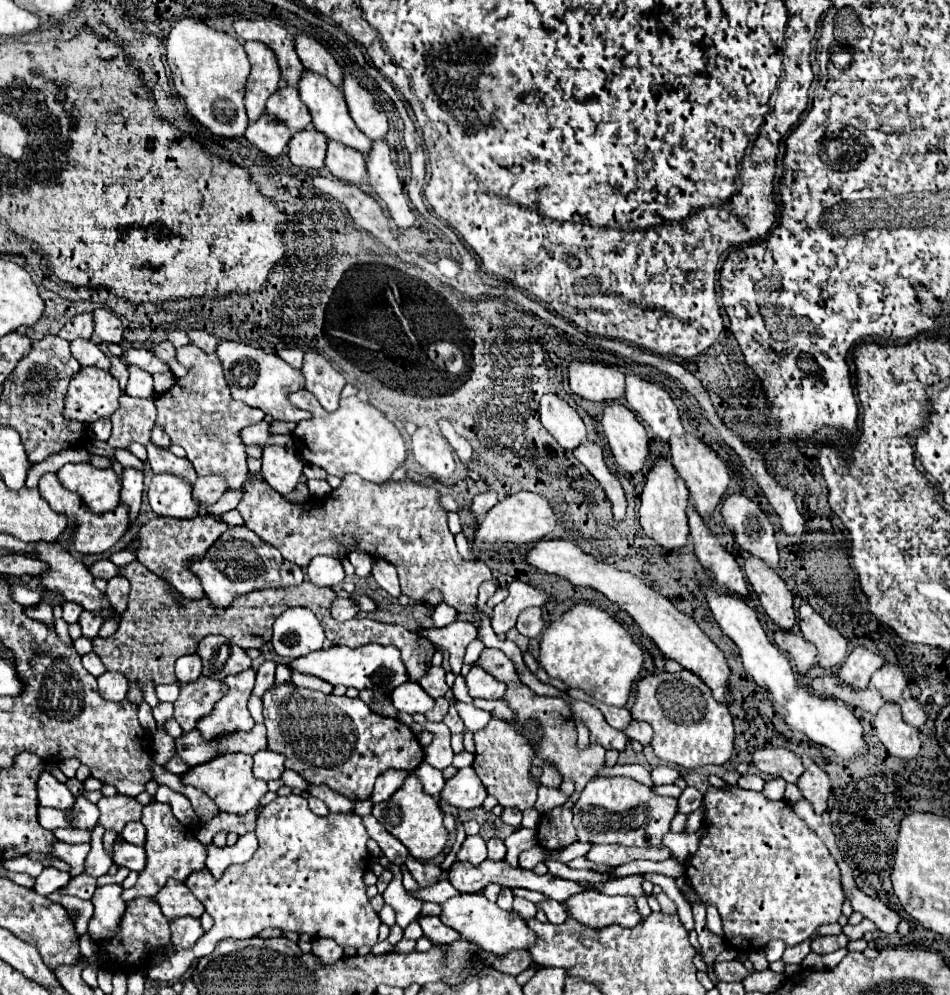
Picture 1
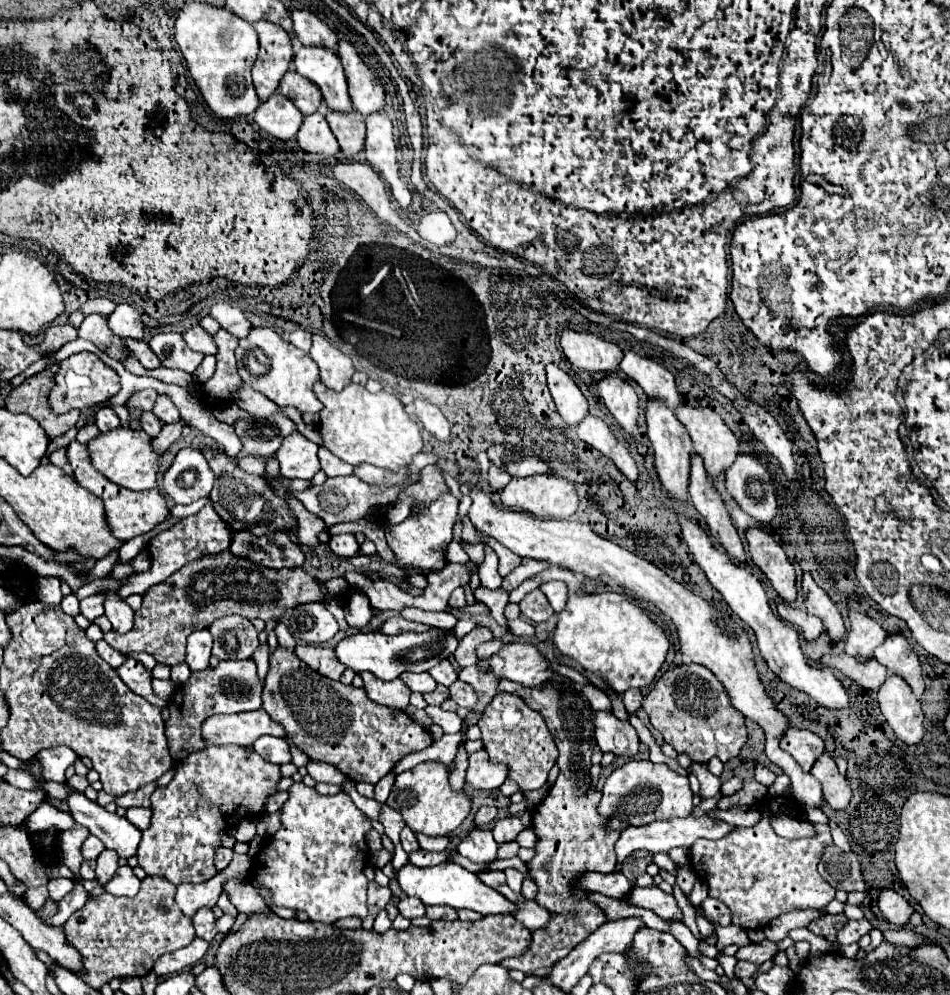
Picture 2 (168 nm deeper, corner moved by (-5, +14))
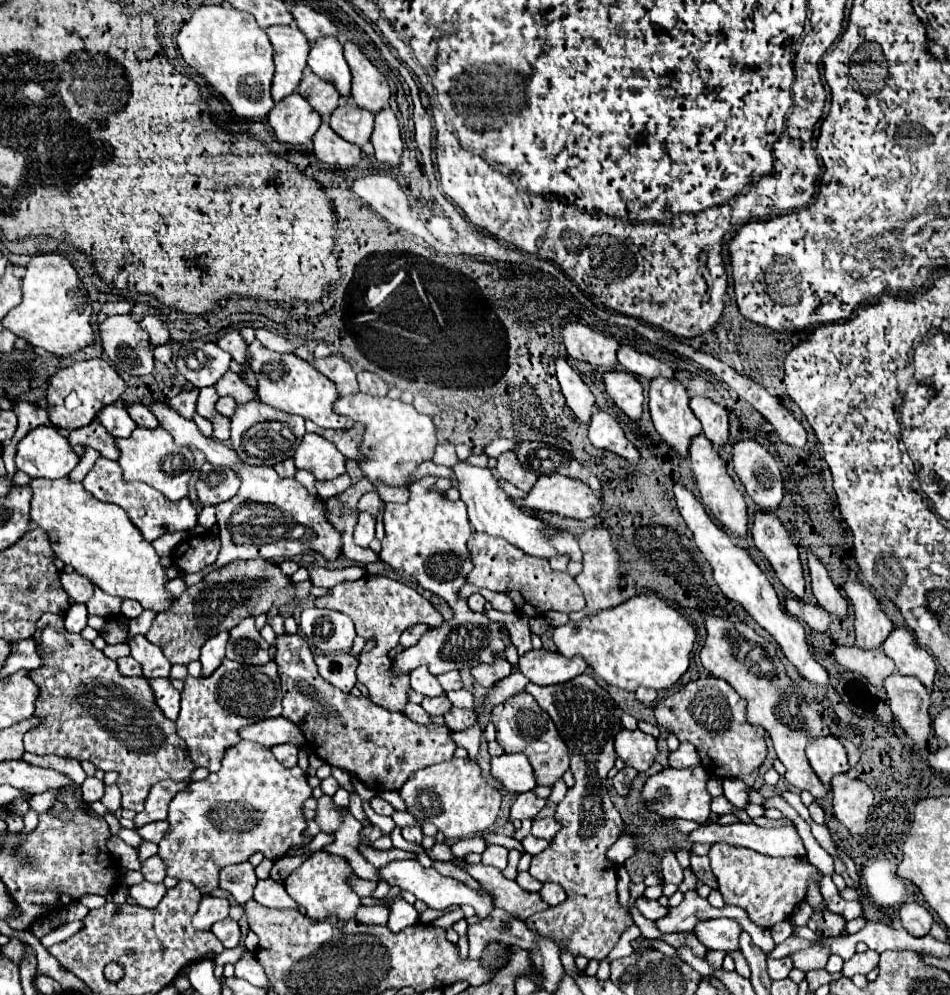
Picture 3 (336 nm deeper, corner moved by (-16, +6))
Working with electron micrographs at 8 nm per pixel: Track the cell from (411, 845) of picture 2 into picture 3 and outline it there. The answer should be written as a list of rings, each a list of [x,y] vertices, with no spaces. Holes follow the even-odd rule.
[[[408,826],[408,828],[402,828],[402,836],[408,840],[408,842],[414,842],[414,844],[422,844],[422,838],[424,838],[424,834],[422,834],[422,830],[418,828],[418,826]]]

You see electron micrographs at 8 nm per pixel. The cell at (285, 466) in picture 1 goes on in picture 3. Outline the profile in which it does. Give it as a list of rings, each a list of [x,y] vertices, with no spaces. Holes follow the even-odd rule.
[[[304,434],[294,454],[294,462],[296,468],[312,472],[318,482],[334,480],[346,472],[344,468],[346,458],[336,450],[332,442],[318,434]]]

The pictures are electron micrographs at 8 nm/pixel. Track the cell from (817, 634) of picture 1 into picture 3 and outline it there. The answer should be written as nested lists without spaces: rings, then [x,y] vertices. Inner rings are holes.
[[[808,554],[808,568],[810,568],[810,580],[812,580],[812,592],[818,600],[818,606],[824,608],[828,614],[844,620],[848,618],[848,602],[846,598],[836,590],[836,586],[832,584],[826,568],[822,566],[822,562],[814,556]]]

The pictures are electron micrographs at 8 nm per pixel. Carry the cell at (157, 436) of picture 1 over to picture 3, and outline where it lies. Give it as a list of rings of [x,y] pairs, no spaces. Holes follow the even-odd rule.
[[[190,390],[190,392],[180,392],[174,398],[170,398],[166,402],[166,406],[170,406],[172,410],[176,410],[180,416],[192,420],[192,416],[196,414],[196,398],[198,398],[198,390]]]

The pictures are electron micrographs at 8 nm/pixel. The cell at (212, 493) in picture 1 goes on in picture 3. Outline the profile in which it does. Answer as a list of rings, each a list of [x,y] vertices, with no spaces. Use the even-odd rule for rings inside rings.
[[[288,458],[288,460],[280,462],[280,464],[274,464],[274,470],[280,476],[284,476],[284,478],[294,478],[294,474],[296,474],[296,466],[294,466],[294,460],[292,458]]]

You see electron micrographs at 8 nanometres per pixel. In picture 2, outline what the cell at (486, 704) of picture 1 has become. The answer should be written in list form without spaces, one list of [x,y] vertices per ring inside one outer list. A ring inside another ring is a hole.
[[[501,680],[499,688],[503,692],[513,692],[525,698],[533,710],[541,712],[545,718],[557,750],[557,766],[559,766],[559,778],[551,786],[551,794],[533,810],[533,832],[537,836],[535,844],[535,856],[527,862],[527,870],[531,880],[539,886],[537,902],[543,904],[551,914],[557,914],[549,926],[543,926],[541,930],[531,932],[531,944],[529,950],[521,958],[507,958],[501,962],[507,970],[521,970],[525,974],[537,974],[545,976],[549,968],[565,958],[579,942],[583,942],[589,934],[593,934],[601,924],[605,924],[607,916],[605,912],[587,898],[575,898],[577,890],[577,878],[581,878],[587,872],[601,872],[609,874],[615,868],[615,850],[613,844],[621,836],[621,830],[609,830],[609,820],[601,814],[597,814],[597,806],[601,802],[601,792],[597,792],[591,786],[591,754],[589,750],[589,738],[593,738],[593,708],[583,696],[581,686],[571,686],[565,682],[551,680],[549,686],[541,688],[525,688],[517,682]]]

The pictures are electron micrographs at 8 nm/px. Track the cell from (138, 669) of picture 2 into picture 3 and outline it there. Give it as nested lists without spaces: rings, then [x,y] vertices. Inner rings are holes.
[[[146,678],[152,692],[154,692],[154,700],[160,706],[160,710],[170,718],[176,720],[178,718],[178,710],[180,710],[180,692],[176,692],[170,684],[168,678]]]

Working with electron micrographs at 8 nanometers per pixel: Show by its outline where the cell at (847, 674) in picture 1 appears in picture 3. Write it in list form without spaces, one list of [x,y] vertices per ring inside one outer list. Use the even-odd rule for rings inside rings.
[[[846,582],[844,592],[854,608],[854,628],[856,628],[856,646],[862,650],[876,650],[892,634],[894,624],[880,610],[874,594],[858,582]]]

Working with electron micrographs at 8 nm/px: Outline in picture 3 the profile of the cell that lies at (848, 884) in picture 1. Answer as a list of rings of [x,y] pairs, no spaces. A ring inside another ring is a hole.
[[[904,904],[900,908],[900,922],[912,936],[926,936],[934,918],[932,914],[920,904]]]

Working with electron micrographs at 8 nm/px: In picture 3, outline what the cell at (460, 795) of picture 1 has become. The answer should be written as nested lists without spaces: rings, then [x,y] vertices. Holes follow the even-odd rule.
[[[502,754],[490,760],[492,776],[508,790],[508,792],[530,792],[536,786],[532,768],[524,754]]]

